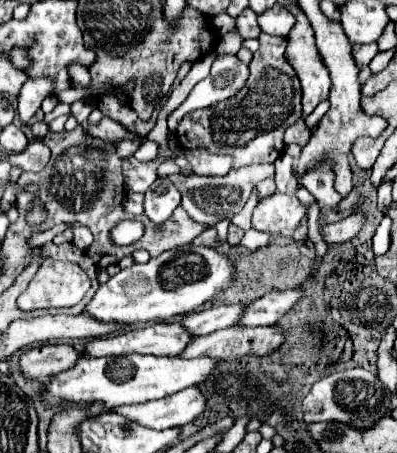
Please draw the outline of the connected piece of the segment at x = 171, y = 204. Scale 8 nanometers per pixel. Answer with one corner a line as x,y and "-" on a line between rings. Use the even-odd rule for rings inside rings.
157,178
145,192
145,214
157,224
165,222
179,204
181,192
169,178

